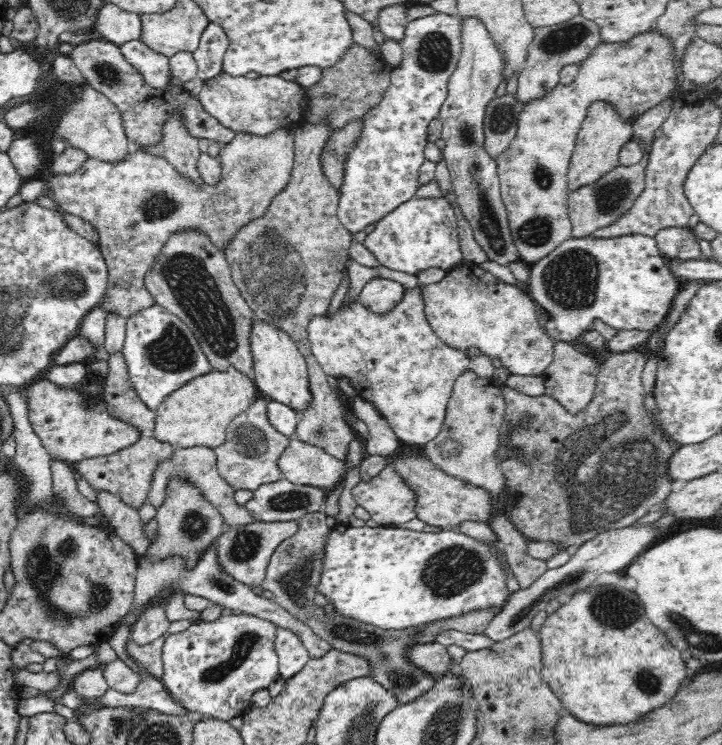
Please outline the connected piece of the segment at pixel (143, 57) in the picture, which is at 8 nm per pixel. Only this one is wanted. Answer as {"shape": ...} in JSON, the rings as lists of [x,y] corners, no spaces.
{"shape":[[[132,40],[127,44],[120,45],[124,60],[137,70],[146,86],[150,88],[162,88],[166,86],[170,73],[169,59],[156,54],[140,40]]]}

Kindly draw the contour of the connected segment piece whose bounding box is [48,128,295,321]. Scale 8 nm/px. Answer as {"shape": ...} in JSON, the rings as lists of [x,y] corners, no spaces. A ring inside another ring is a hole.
{"shape":[[[280,128],[268,136],[235,133],[235,137],[228,144],[221,146],[218,157],[222,163],[223,180],[221,184],[212,187],[206,184],[204,187],[194,185],[190,178],[176,172],[163,158],[146,154],[137,147],[134,147],[122,162],[104,162],[88,158],[74,174],[54,175],[48,186],[52,190],[53,200],[58,203],[58,208],[87,220],[98,235],[96,245],[109,272],[108,286],[98,308],[107,314],[121,316],[127,321],[130,316],[148,310],[156,304],[156,299],[152,297],[148,287],[142,286],[143,276],[150,270],[171,232],[180,229],[202,229],[210,235],[212,243],[218,245],[223,252],[228,239],[249,220],[262,216],[270,204],[270,199],[278,191],[286,188],[292,172],[294,153],[295,133],[289,130]]]}

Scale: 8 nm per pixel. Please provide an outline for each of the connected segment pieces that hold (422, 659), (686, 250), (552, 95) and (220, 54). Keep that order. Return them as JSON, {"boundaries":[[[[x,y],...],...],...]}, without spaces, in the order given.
{"boundaries":[[[[438,642],[412,646],[406,655],[411,658],[411,662],[413,662],[415,666],[426,669],[428,673],[434,673],[436,680],[444,673],[456,669],[456,667],[452,665],[448,648]]],[[[665,228],[656,233],[656,246],[661,254],[668,259],[705,260],[699,239],[692,229]]],[[[655,29],[642,35],[628,45],[600,44],[592,55],[582,61],[578,74],[570,84],[558,83],[544,98],[538,98],[523,106],[517,120],[516,134],[508,148],[495,158],[509,229],[519,255],[526,264],[533,264],[548,256],[560,244],[571,239],[571,222],[567,205],[569,195],[567,170],[588,108],[594,102],[607,102],[616,109],[624,122],[633,124],[649,108],[668,98],[676,98],[673,86],[678,78],[675,78],[671,61],[674,51],[670,47],[670,41],[660,36]]],[[[213,22],[204,28],[202,35],[198,51],[193,53],[193,57],[197,62],[197,76],[205,81],[223,72],[223,58],[229,41],[225,30]]]]}

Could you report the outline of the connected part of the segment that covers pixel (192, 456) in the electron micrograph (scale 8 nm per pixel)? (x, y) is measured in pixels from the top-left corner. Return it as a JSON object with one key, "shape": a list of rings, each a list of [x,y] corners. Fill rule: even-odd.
{"shape":[[[196,446],[193,448],[180,448],[174,447],[175,456],[172,462],[165,465],[165,462],[159,464],[152,476],[152,482],[150,490],[148,492],[148,502],[150,506],[153,506],[156,510],[164,504],[166,496],[168,496],[168,486],[170,482],[174,480],[181,480],[191,484],[197,491],[203,496],[203,499],[211,504],[224,519],[224,525],[226,527],[244,527],[246,524],[257,522],[257,519],[250,513],[250,509],[246,505],[238,504],[234,499],[235,490],[220,476],[217,469],[216,454],[213,449]]]}

